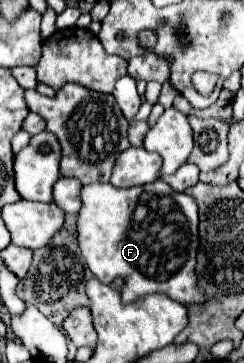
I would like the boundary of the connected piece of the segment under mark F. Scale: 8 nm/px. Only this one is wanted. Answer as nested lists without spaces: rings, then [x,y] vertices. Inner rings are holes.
[[[157,178],[155,182],[145,186],[133,186],[121,190],[109,182],[87,184],[81,188],[81,202],[83,206],[77,216],[77,240],[81,254],[89,270],[103,284],[111,284],[111,280],[117,276],[125,280],[123,302],[131,302],[139,296],[153,292],[165,292],[181,304],[201,304],[205,300],[203,292],[199,292],[197,288],[197,274],[195,274],[199,218],[197,218],[197,204],[191,196],[175,192],[169,184]]]

